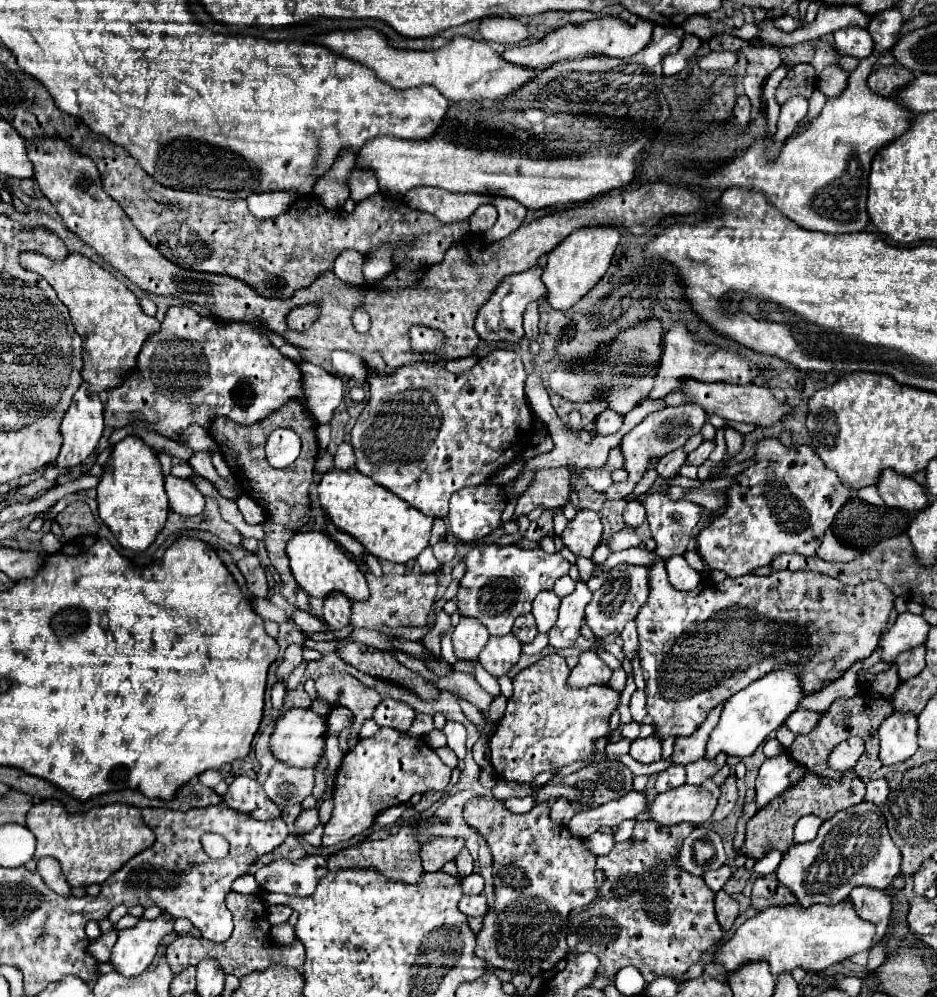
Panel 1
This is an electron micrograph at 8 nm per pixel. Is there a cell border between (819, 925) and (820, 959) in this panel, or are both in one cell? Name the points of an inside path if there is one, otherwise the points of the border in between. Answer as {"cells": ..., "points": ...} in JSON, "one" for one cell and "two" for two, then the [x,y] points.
{"cells":"one","points":[[824,959]]}

